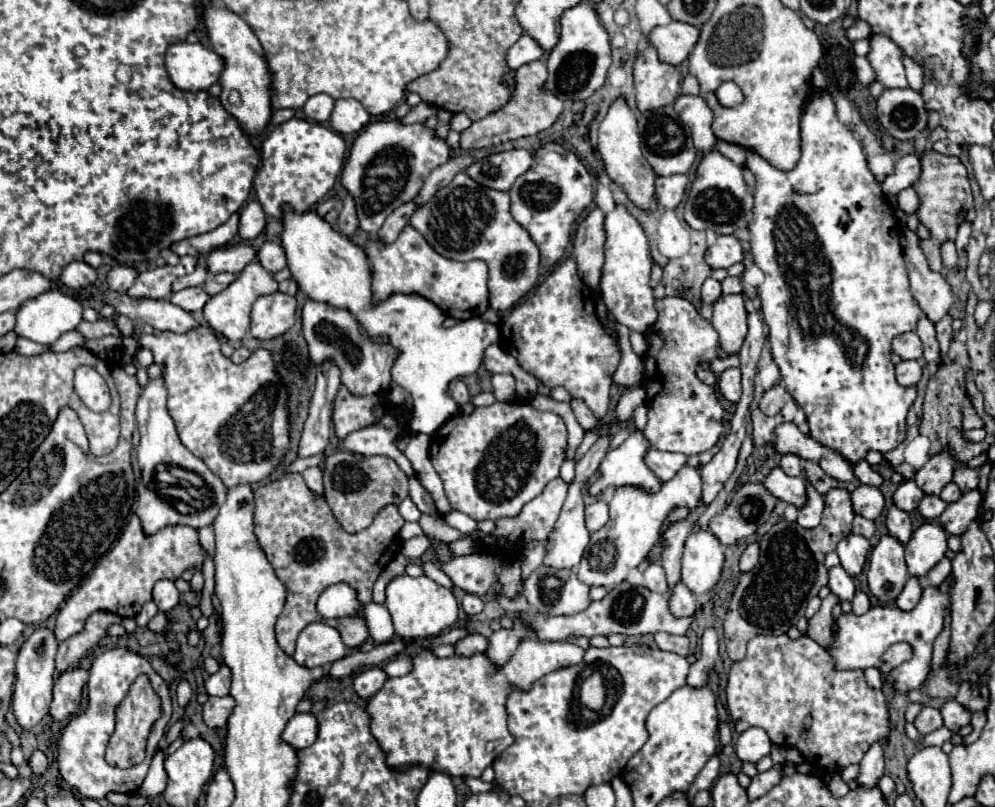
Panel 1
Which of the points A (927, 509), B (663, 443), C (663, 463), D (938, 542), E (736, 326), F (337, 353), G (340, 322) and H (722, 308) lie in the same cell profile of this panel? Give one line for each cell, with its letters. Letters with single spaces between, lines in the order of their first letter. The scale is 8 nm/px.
A
B
C
D
E H
F G

